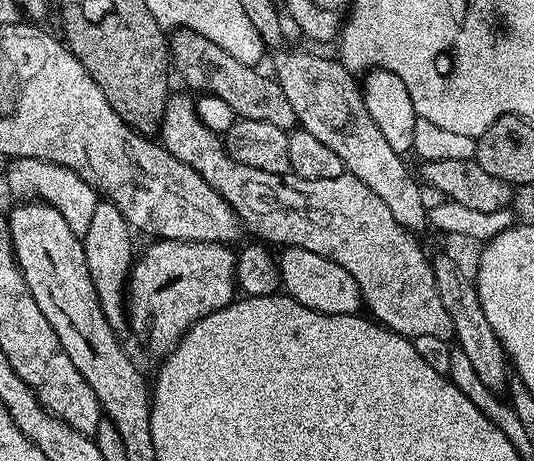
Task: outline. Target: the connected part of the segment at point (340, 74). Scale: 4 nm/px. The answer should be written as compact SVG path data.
M285 47L281 54L273 61L272 72L279 87L283 87L283 95L291 102L291 107L297 116L297 125L311 135L330 147L335 155L338 155L344 165L344 172L351 174L359 183L367 183L383 203L387 203L391 215L395 215L395 221L402 225L404 229L418 231L426 228L427 225L427 204L421 198L422 186L418 178L409 174L409 169L405 166L406 158L394 151L383 133L375 124L375 119L368 114L364 92L354 79L356 77L352 70L346 68L344 64L336 58L323 57L313 53L304 53L301 47Z

